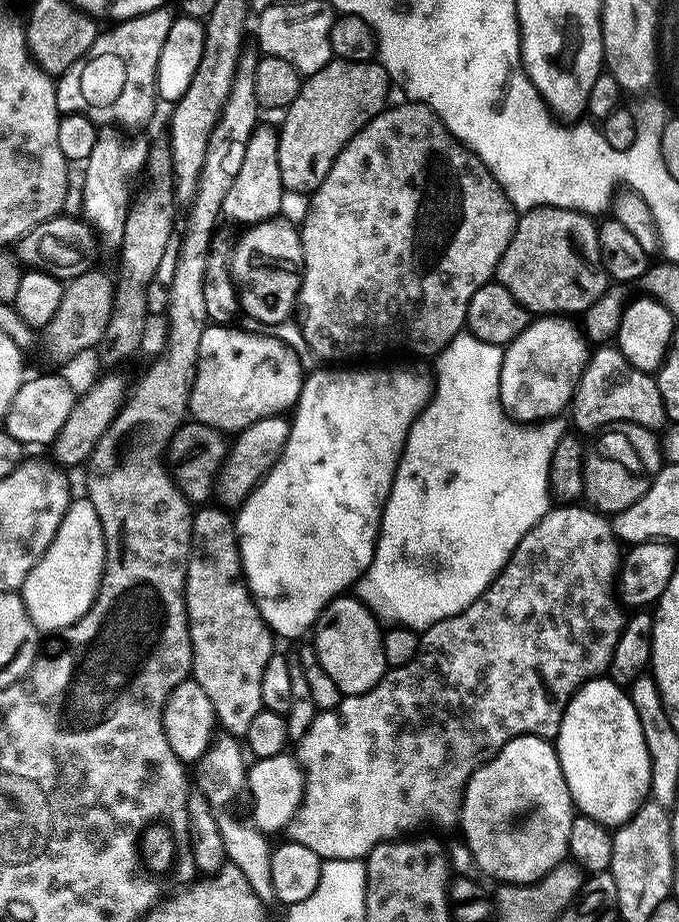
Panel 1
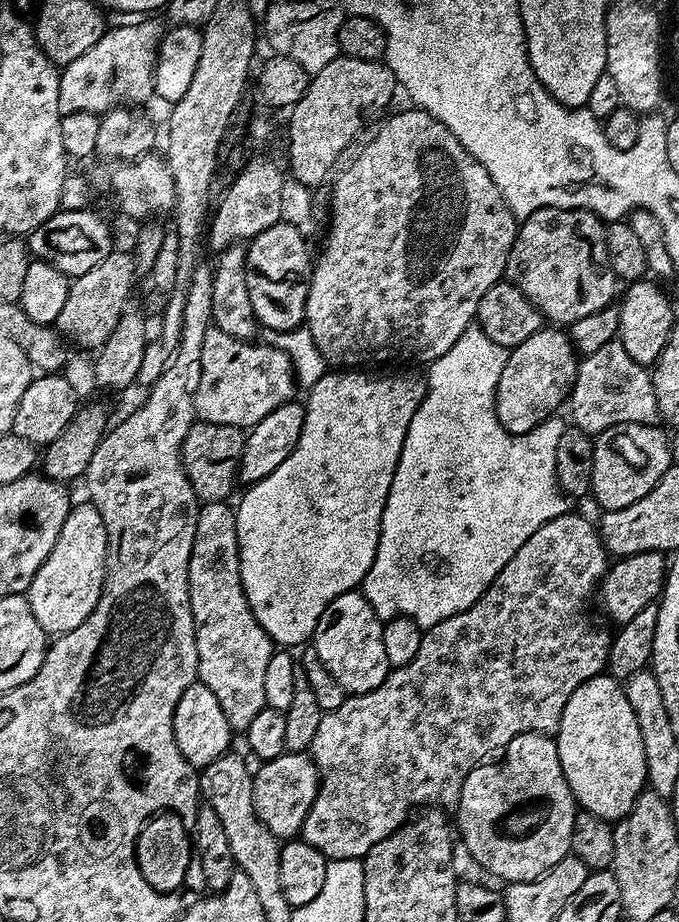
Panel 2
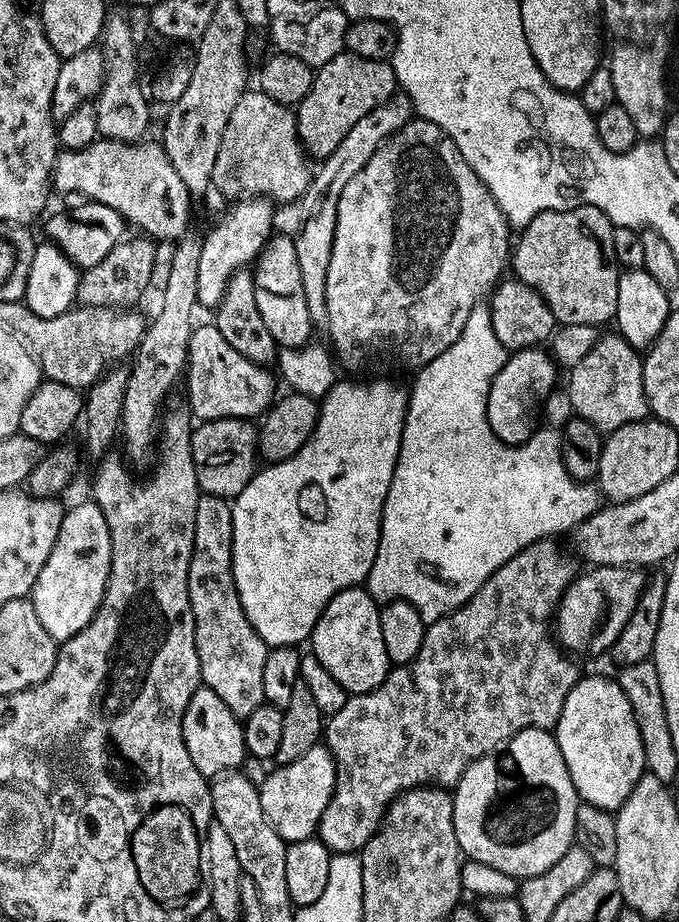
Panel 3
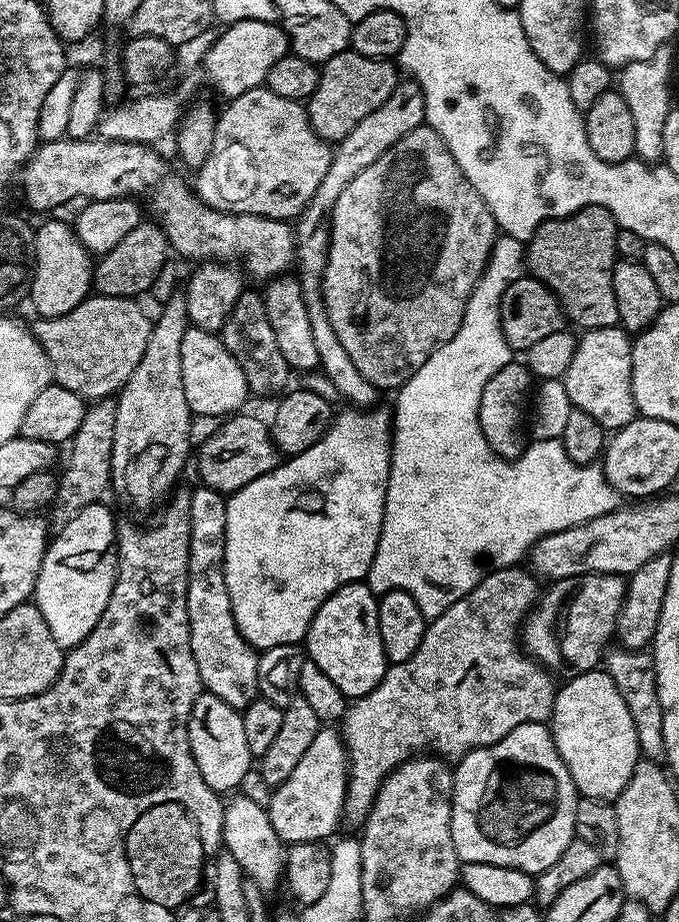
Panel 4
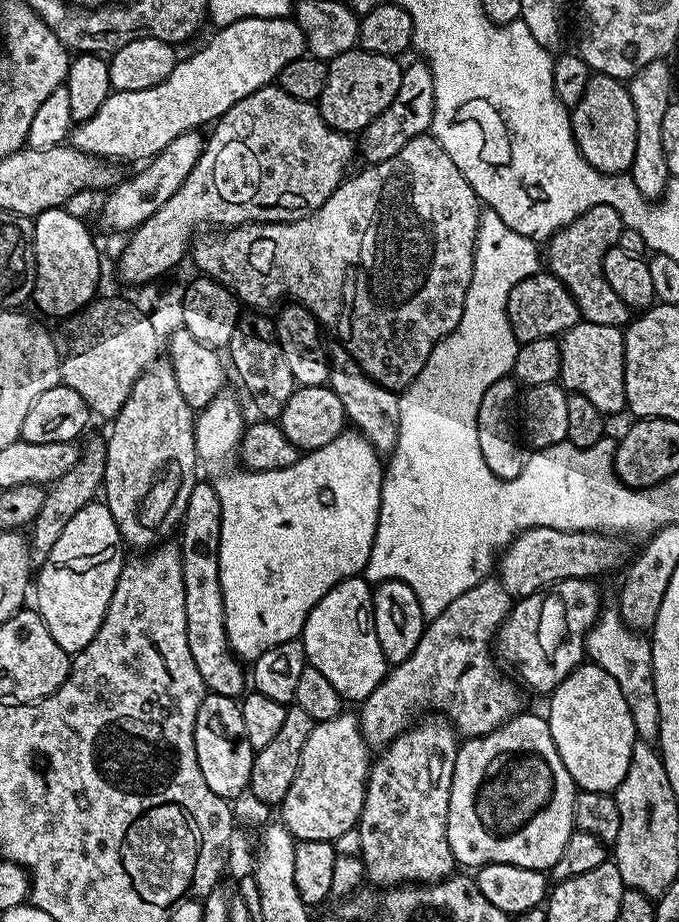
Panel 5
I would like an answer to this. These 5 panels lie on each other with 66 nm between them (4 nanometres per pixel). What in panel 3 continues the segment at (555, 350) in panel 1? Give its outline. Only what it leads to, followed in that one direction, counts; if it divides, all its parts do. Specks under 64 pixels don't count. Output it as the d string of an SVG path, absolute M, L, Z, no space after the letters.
M540 346L513 352L505 359L502 370L498 370L498 374L492 378L486 406L490 430L494 430L503 444L524 444L537 431L538 409L557 387L556 372L558 373L556 362Z

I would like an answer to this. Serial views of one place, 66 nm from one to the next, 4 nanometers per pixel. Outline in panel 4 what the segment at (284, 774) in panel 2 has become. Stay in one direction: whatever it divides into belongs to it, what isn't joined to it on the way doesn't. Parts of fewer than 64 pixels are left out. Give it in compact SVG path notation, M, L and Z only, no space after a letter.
M321 727L290 778L275 785L271 789L272 797L266 800L270 822L285 845L324 842L336 827L341 827L344 799L348 796L348 749L344 747L343 735L332 728L335 727Z

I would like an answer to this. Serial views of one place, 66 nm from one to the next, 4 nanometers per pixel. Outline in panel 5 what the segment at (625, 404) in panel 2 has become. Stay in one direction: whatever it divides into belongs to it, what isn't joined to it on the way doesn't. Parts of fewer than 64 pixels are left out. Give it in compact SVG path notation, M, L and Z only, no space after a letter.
M581 319L579 324L567 328L558 340L560 346L560 378L559 383L569 393L585 396L605 417L612 418L627 409L626 374L624 373L624 328L614 326L598 326L598 322Z

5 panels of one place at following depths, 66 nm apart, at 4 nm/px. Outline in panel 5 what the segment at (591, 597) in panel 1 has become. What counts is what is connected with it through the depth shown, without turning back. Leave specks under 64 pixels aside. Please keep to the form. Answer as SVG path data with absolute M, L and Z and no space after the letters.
M489 578L478 586L466 590L462 598L454 598L442 614L431 617L425 627L418 646L400 664L395 665L385 675L384 681L359 705L358 719L364 741L373 749L380 750L409 727L428 707L437 708L448 723L461 737L485 736L498 730L508 720L521 715L525 693L521 685L511 675L503 676L496 669L497 657L494 655L494 637L499 632L502 622L507 618L514 603L514 597L504 588L499 579Z

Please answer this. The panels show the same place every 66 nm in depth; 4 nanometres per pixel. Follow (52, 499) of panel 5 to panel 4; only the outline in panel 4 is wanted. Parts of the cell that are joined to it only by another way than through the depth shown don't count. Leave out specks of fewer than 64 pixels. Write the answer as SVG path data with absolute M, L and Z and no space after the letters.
M115 399L97 400L85 407L82 426L78 426L67 449L68 461L64 464L64 473L59 473L58 476L60 485L56 491L56 502L50 509L50 524L53 529L59 530L67 526L81 510L97 503L103 497L100 495L109 491L112 483L115 417Z

